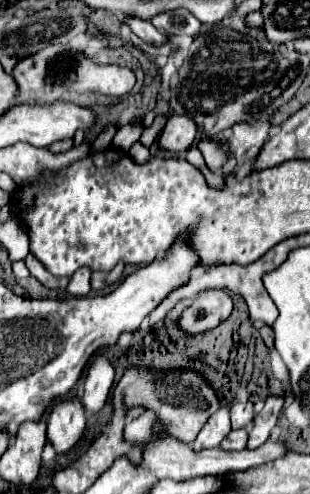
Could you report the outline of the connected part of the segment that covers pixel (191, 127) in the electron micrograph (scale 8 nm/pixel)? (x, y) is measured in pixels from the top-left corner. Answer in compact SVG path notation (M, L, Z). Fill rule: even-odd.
M170 116L170 120L166 122L160 138L158 138L158 146L160 150L166 152L184 152L192 146L194 138L196 138L196 124L192 124L192 120L184 118L184 116Z

